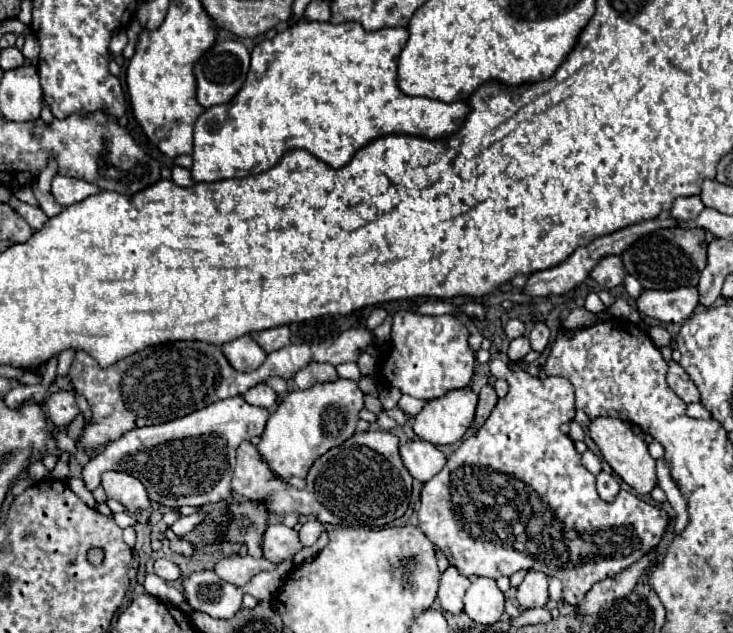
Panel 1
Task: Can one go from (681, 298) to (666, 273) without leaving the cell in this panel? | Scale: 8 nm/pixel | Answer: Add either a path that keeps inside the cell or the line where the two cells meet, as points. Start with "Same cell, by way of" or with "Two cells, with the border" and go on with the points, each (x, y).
Two cells, with the border (644, 288), (658, 290), (669, 290), (689, 287), (697, 288)

